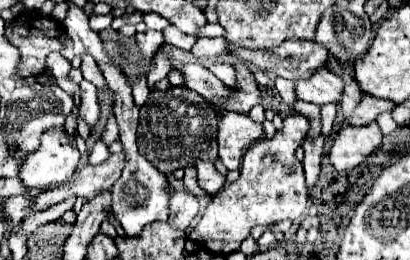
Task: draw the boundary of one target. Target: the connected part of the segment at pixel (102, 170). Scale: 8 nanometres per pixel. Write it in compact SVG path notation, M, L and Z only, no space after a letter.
M124 153L111 154L104 164L98 164L98 166L86 164L84 168L78 170L78 174L72 180L68 180L66 184L62 184L58 188L50 188L46 192L40 192L38 196L30 196L30 202L32 202L34 210L46 210L70 196L90 198L96 192L100 192L102 188L104 190L110 188L112 182L120 176L124 164Z

